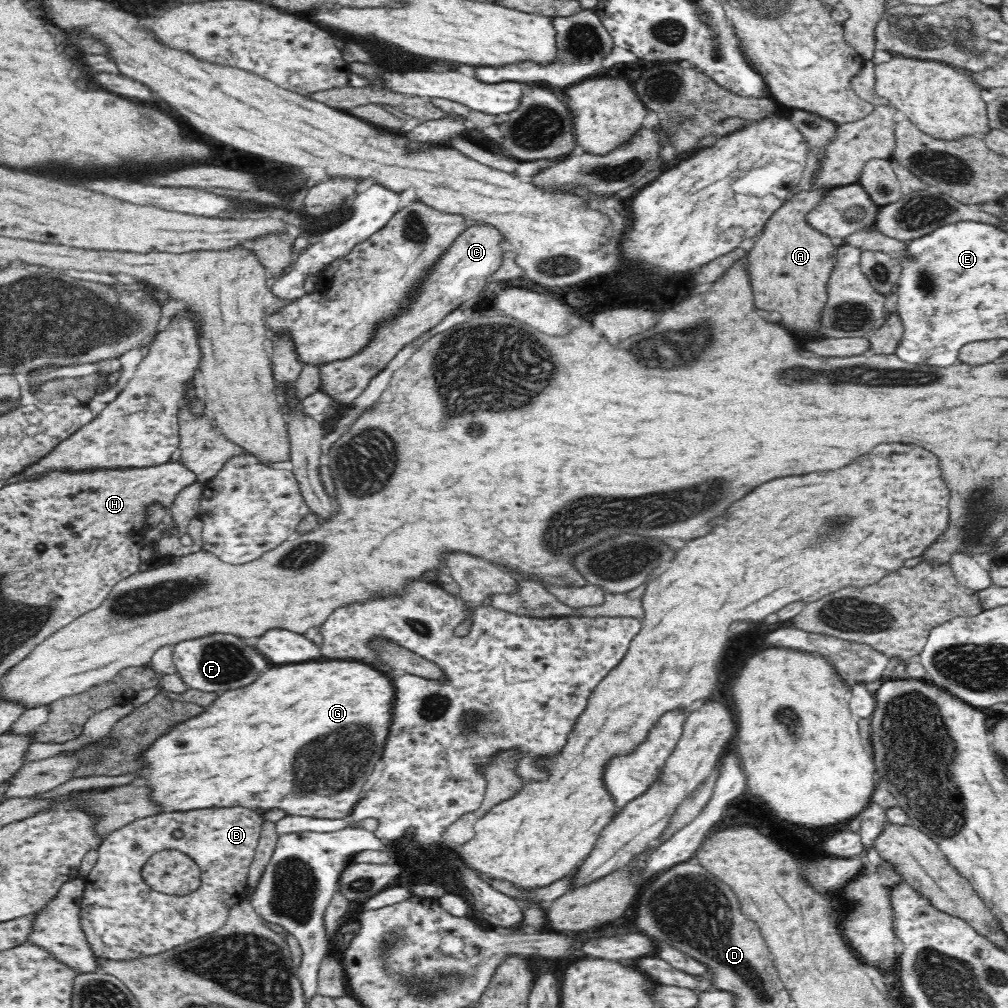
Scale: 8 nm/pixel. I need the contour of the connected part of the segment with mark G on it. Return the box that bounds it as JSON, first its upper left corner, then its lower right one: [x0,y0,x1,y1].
[134,660,394,820]

